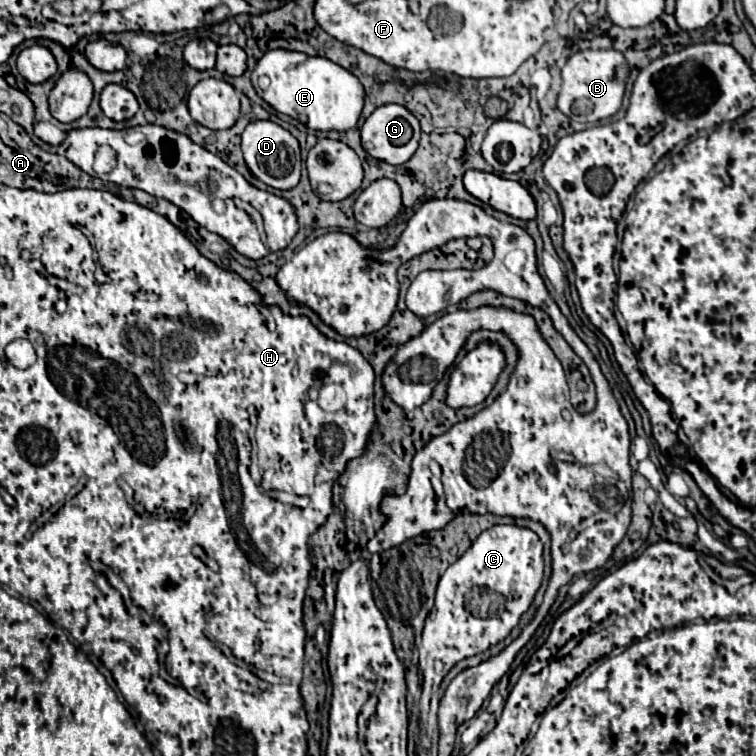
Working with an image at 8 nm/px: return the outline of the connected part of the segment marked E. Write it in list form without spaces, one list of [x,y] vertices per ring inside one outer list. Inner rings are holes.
[[[288,50],[266,52],[258,60],[252,72],[252,84],[258,96],[264,102],[268,102],[276,112],[292,116],[302,124],[306,124],[308,128],[322,132],[330,132],[330,130],[346,132],[354,128],[358,124],[364,106],[364,88],[352,72],[330,62],[328,58],[320,58],[320,56],[312,58],[302,52],[288,52]],[[260,76],[270,78],[268,90],[258,88]]]

